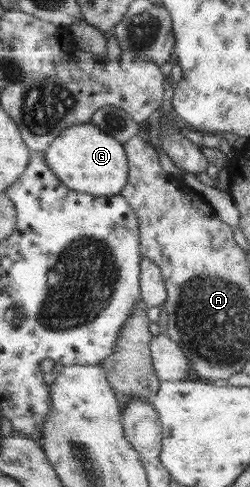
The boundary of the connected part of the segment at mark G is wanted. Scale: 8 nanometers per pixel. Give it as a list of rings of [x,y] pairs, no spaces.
[[[91,122],[63,130],[44,154],[49,169],[67,187],[79,193],[95,197],[119,195],[130,181],[130,161],[124,143]]]

